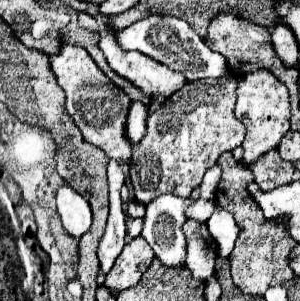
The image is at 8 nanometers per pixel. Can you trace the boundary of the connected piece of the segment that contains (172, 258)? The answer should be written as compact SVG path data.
M194 187L194 193L190 193L190 197L180 199L176 195L162 195L156 197L154 201L150 201L150 205L146 207L146 215L144 215L144 229L142 229L142 237L148 241L148 245L154 249L156 257L170 267L178 267L186 263L186 239L182 233L182 225L186 223L186 209L196 203L200 199L200 187Z

